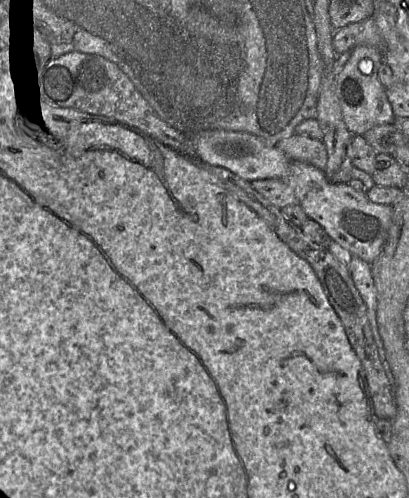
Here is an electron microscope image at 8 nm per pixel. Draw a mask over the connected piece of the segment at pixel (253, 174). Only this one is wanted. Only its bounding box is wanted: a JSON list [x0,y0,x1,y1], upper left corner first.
[189,129,393,265]

